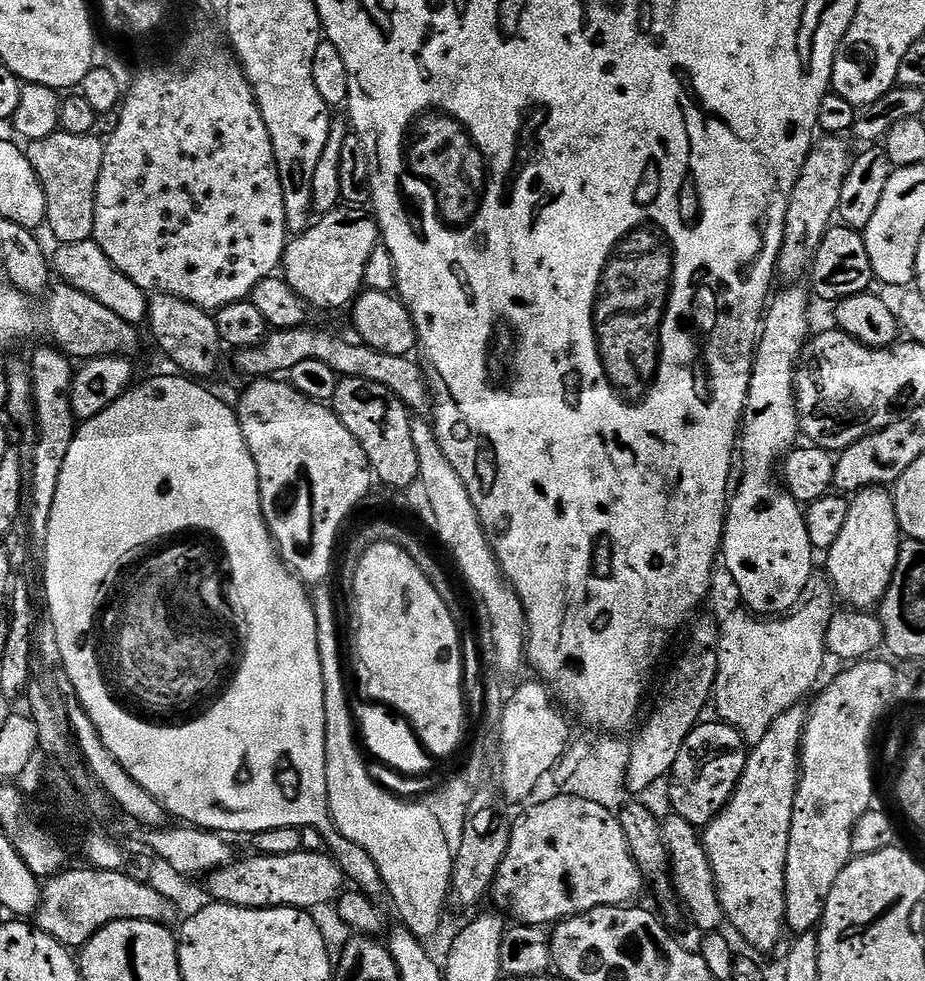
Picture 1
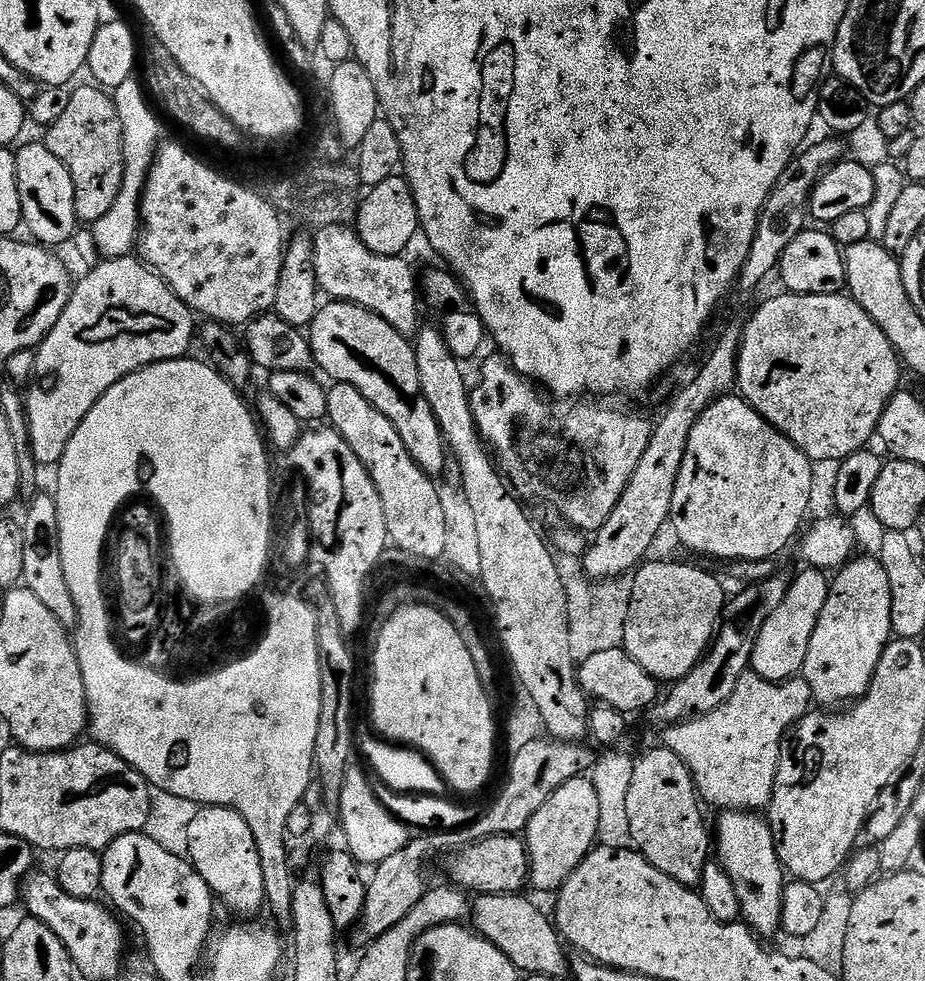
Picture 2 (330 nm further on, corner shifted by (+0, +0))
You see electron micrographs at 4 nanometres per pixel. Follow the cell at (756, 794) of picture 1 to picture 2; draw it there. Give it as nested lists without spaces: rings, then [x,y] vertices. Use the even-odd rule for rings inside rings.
[[[756,812],[719,813],[720,821],[714,828],[714,852],[719,864],[730,874],[734,891],[738,894],[741,917],[749,928],[761,938],[769,938],[781,931],[783,892],[786,873],[776,853],[776,839],[772,826],[763,815]]]

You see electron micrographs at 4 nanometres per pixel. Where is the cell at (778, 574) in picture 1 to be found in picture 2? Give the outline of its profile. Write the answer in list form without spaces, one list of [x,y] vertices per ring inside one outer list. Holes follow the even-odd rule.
[[[809,566],[804,570],[795,573],[786,598],[782,598],[782,606],[778,606],[778,610],[766,618],[766,626],[762,626],[762,634],[758,634],[751,671],[767,680],[783,682],[801,675],[806,662],[806,650],[810,650],[810,638],[814,638],[814,626],[818,626],[822,606],[826,606],[829,573]]]

